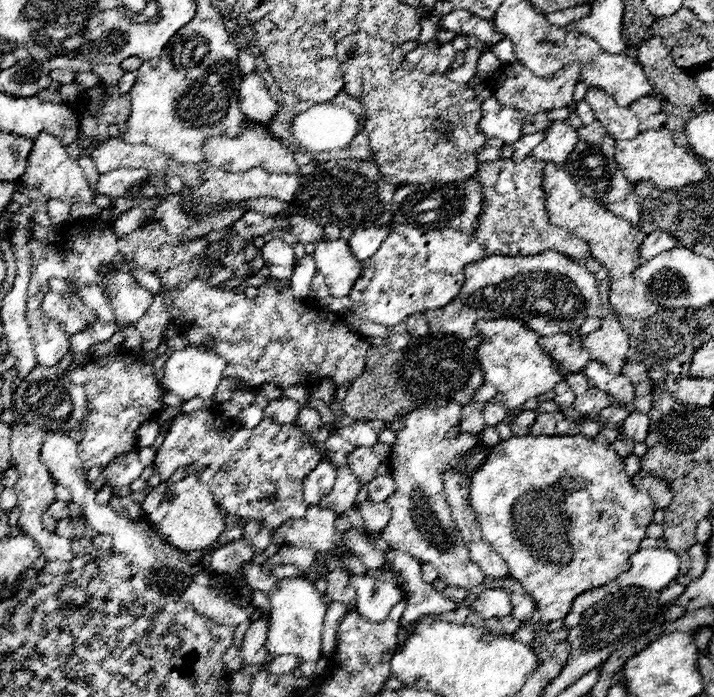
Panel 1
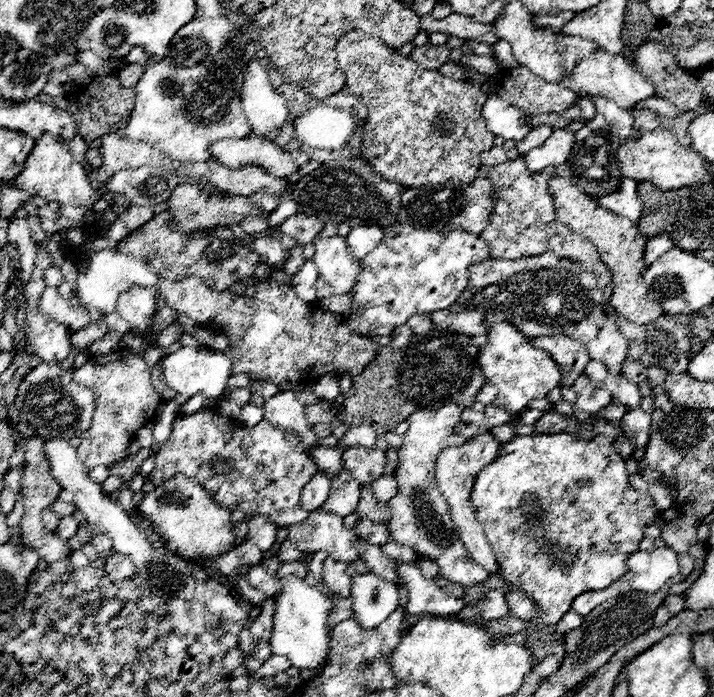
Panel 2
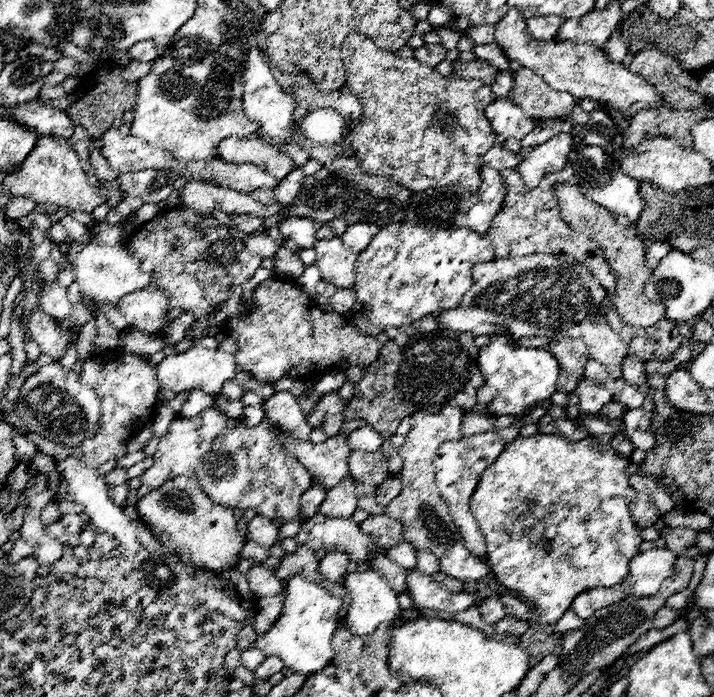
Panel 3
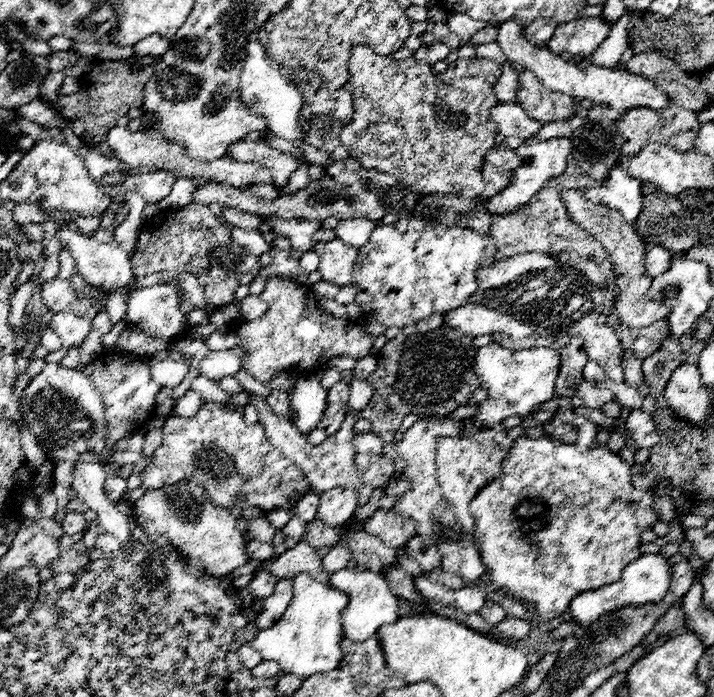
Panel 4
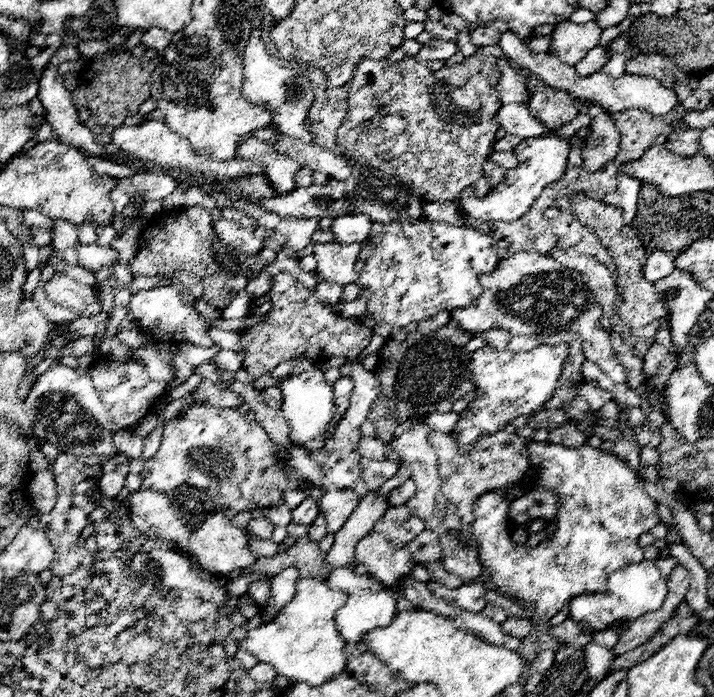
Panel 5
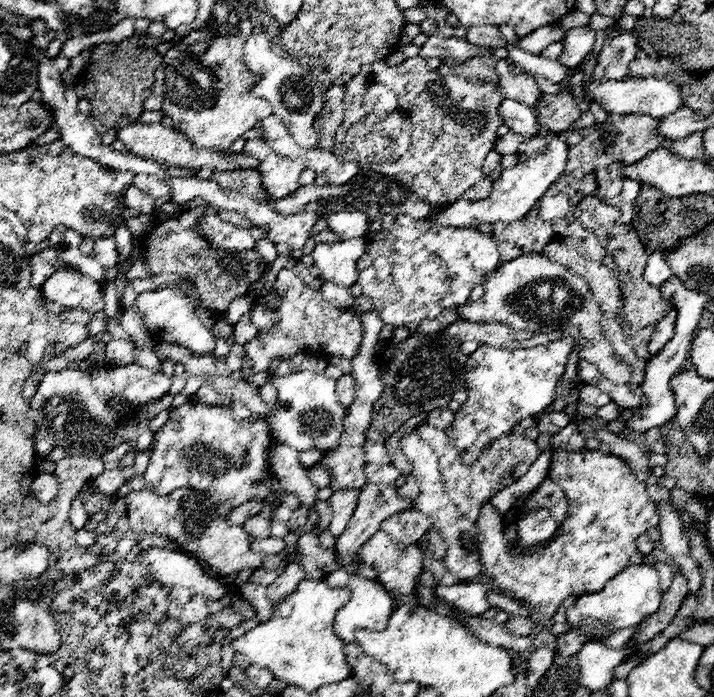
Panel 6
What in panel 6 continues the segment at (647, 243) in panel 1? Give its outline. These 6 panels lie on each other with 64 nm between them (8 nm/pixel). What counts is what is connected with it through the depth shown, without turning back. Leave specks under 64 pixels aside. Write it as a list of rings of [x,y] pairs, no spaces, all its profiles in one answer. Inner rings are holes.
[[[654,252],[648,256],[646,268],[644,268],[644,280],[648,280],[652,286],[662,286],[662,282],[672,276],[672,270],[664,260],[666,256],[662,252]]]

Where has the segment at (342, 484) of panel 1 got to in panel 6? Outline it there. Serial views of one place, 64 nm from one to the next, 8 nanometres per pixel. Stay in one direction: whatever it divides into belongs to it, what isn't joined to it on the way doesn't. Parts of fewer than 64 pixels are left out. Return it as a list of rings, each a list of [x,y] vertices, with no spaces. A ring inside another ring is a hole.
[[[336,490],[328,498],[328,506],[332,508],[332,520],[330,520],[328,530],[334,536],[340,536],[340,532],[344,532],[356,504],[358,504],[358,492],[356,490]]]

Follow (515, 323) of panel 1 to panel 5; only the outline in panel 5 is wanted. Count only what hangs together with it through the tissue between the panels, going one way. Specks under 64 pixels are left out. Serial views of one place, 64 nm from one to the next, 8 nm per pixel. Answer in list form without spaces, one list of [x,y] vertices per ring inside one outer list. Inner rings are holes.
[[[490,344],[476,350],[470,360],[472,380],[476,382],[478,398],[460,412],[460,420],[454,426],[454,438],[460,446],[470,448],[480,436],[502,430],[512,418],[528,416],[540,410],[554,394],[556,382],[562,372],[564,358],[568,356],[568,344],[560,346],[538,346],[528,352],[498,350]]]

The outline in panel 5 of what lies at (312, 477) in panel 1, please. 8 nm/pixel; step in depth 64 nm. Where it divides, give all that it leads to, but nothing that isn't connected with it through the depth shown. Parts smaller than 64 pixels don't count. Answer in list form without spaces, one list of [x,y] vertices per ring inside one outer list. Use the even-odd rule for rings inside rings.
[[[306,498],[298,508],[292,510],[292,522],[296,524],[312,524],[318,516],[318,502],[316,498]]]

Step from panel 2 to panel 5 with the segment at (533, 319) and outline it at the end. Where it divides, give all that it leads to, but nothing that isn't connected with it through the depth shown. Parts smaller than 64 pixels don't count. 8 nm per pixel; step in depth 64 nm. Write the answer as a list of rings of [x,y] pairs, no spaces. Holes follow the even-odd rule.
[[[520,252],[512,254],[512,258],[502,260],[494,272],[480,276],[482,294],[470,306],[452,310],[452,322],[466,332],[484,332],[492,328],[504,328],[512,336],[524,334],[556,334],[556,332],[576,332],[582,340],[582,350],[586,360],[596,362],[608,378],[614,382],[626,382],[624,366],[618,364],[610,334],[604,328],[598,328],[598,320],[602,314],[600,304],[594,294],[584,286],[580,274],[566,270],[562,264],[552,260],[550,256],[542,256],[536,252]]]

